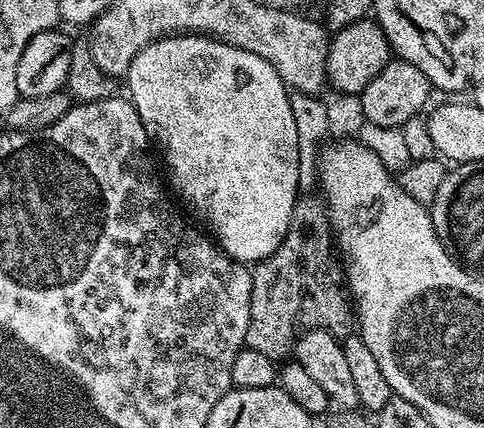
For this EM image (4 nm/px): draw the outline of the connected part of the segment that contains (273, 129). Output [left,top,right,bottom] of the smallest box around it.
[125,35,300,263]

